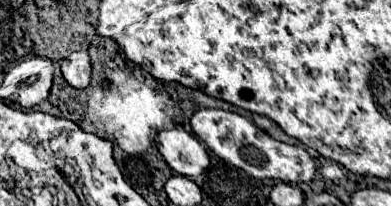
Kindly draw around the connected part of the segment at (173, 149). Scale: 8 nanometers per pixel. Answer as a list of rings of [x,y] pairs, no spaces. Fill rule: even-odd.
[[[171,129],[155,137],[155,145],[167,165],[185,177],[197,177],[209,167],[207,149],[187,131]]]

